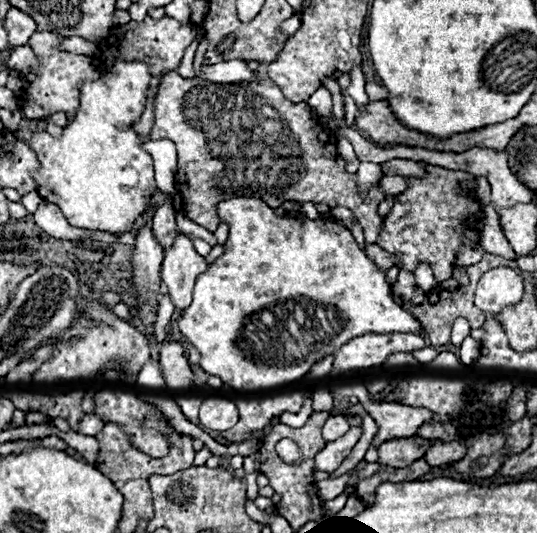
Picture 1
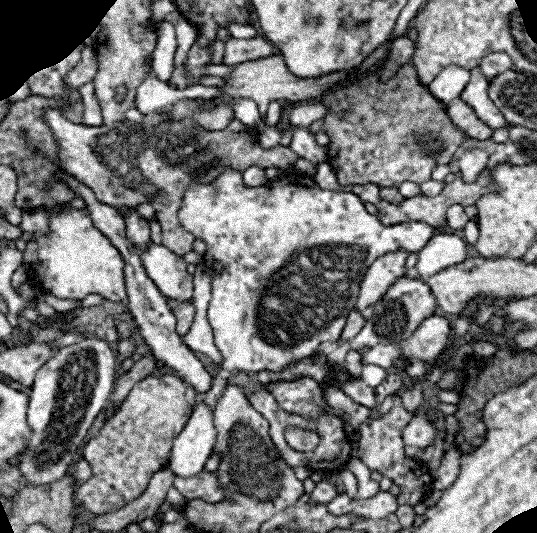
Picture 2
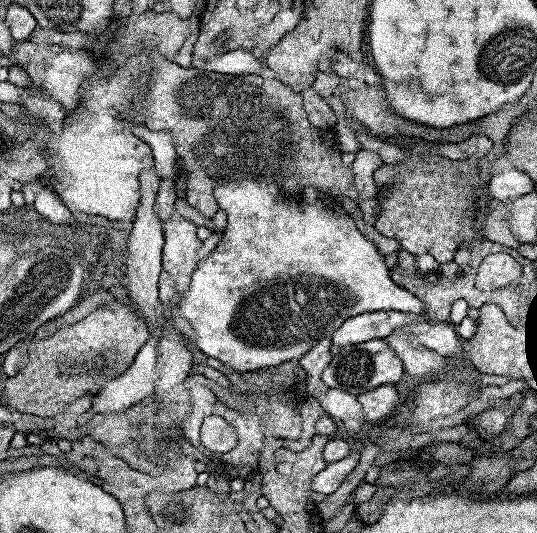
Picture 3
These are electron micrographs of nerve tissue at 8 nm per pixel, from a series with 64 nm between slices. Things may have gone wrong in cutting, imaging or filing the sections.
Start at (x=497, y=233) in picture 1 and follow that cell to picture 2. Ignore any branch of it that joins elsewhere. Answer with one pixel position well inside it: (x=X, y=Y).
(x=463, y=116)

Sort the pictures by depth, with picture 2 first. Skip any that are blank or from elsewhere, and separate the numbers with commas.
2, 3, 1

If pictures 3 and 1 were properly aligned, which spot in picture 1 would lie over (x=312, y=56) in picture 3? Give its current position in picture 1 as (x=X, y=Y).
(x=312, y=64)

